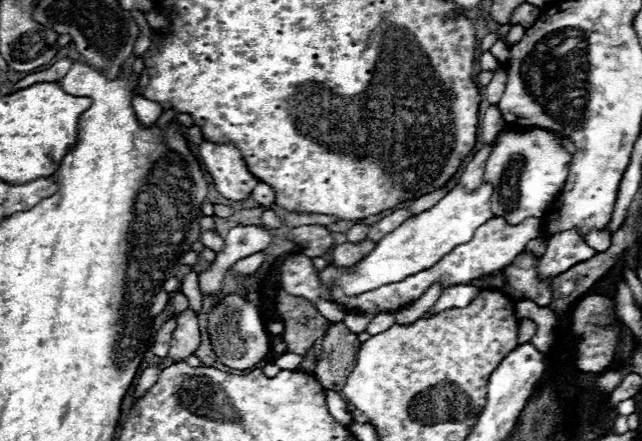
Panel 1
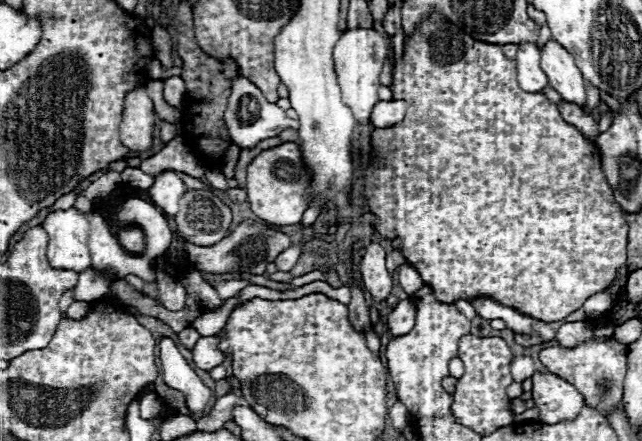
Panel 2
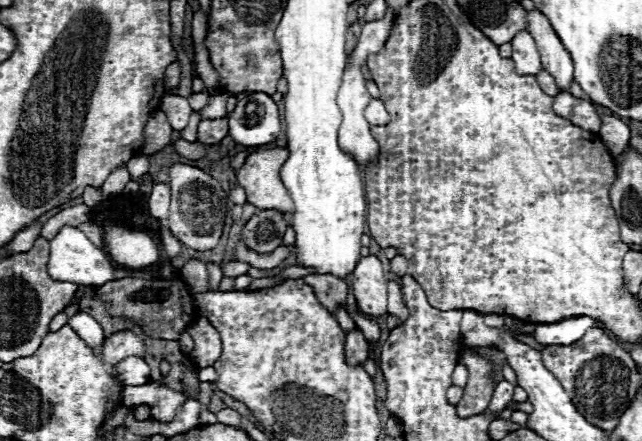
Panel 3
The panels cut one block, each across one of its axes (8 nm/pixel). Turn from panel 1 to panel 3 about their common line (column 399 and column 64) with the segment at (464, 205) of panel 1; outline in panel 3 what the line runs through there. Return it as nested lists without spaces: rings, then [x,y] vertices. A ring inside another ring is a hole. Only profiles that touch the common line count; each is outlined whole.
[[[64,226],[56,238],[50,242],[50,262],[48,274],[58,282],[74,282],[78,286],[102,286],[102,282],[114,280],[114,267],[106,252],[94,246],[84,232],[74,226]]]

